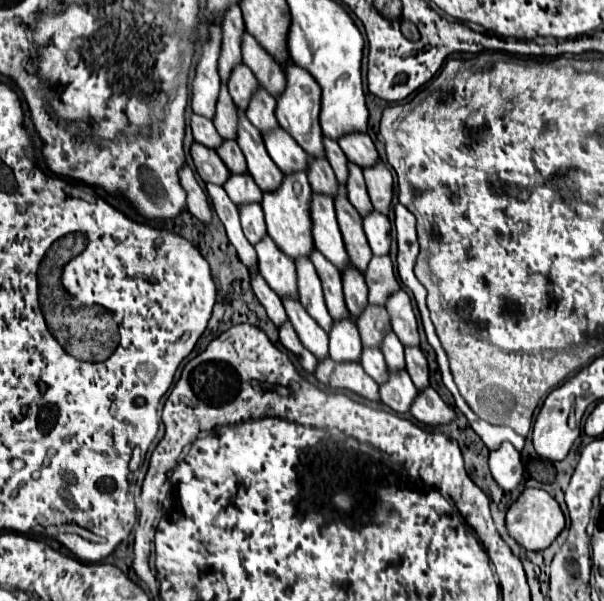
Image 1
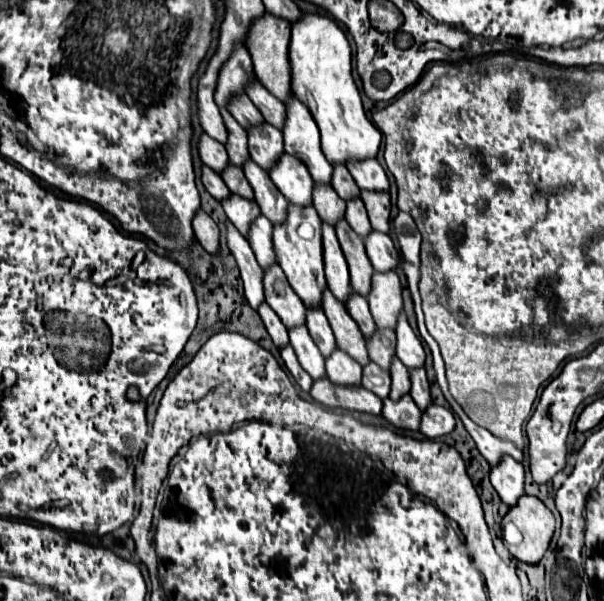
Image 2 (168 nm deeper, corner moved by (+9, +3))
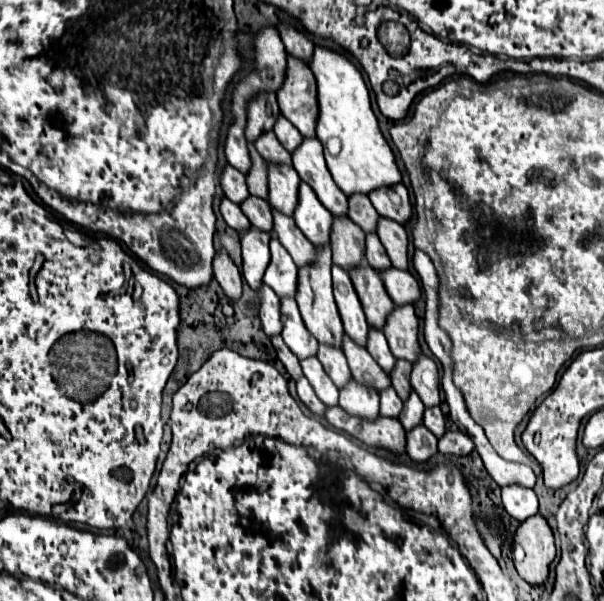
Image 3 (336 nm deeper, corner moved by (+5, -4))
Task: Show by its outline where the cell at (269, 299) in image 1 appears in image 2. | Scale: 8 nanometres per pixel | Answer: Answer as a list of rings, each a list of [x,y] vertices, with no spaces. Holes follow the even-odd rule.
[[[262,303],[262,311],[258,311],[258,313],[260,313],[260,317],[266,325],[266,331],[272,337],[274,345],[278,349],[286,347],[290,343],[288,341],[288,331],[286,331],[286,327],[282,327],[282,323],[278,323],[278,315],[274,315],[274,311],[270,311],[270,307],[266,307],[266,303]]]

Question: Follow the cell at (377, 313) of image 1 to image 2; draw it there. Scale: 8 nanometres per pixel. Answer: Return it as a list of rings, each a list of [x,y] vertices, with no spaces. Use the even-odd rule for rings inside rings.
[[[378,329],[372,339],[366,341],[370,359],[378,363],[384,371],[390,371],[392,357],[396,355],[396,333],[390,329]]]

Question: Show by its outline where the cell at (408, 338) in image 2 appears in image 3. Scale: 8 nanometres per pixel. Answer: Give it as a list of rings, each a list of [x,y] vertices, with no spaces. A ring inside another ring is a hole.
[[[420,354],[416,362],[412,364],[410,374],[412,388],[422,398],[424,406],[436,406],[440,404],[440,380],[438,380],[438,368],[434,360],[426,354]]]

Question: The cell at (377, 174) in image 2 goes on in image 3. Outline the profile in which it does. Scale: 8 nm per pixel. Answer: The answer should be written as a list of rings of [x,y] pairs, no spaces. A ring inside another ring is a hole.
[[[394,184],[394,186],[382,186],[378,190],[372,190],[368,194],[370,202],[378,210],[380,216],[392,218],[400,224],[410,220],[412,216],[412,206],[408,200],[408,190],[404,184]]]

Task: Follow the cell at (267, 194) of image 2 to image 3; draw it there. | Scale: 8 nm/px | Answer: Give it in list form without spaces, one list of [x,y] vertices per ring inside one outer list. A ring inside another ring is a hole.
[[[272,210],[272,218],[274,218],[272,234],[290,252],[292,260],[296,262],[296,266],[306,266],[308,262],[312,262],[314,260],[314,246],[298,230],[294,218],[292,216],[286,216],[286,214],[278,214],[276,210]]]

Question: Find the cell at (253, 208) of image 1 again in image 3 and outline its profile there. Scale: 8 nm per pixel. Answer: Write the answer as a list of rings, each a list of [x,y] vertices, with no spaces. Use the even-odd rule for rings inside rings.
[[[278,238],[270,240],[270,252],[272,252],[272,260],[266,268],[264,282],[278,296],[294,296],[296,294],[296,274],[298,274],[294,260],[290,258],[290,254],[286,254],[286,248],[278,242]]]

